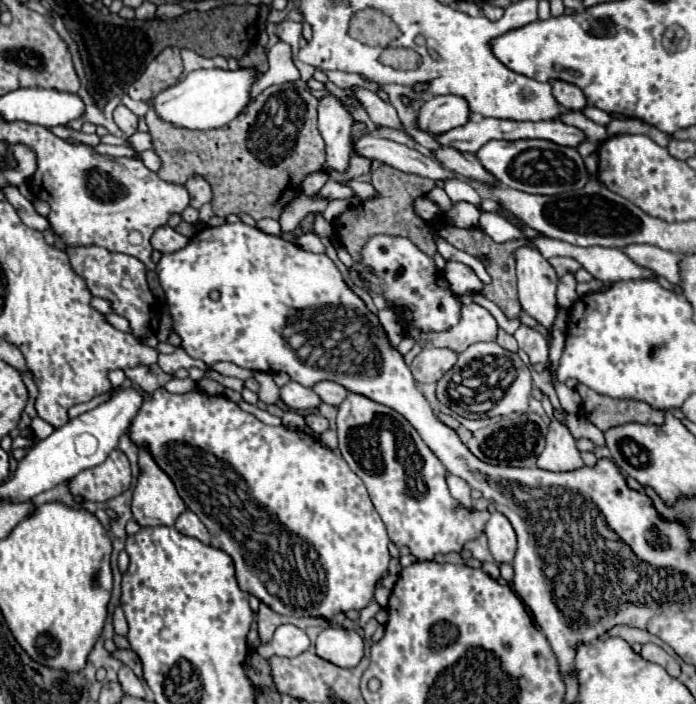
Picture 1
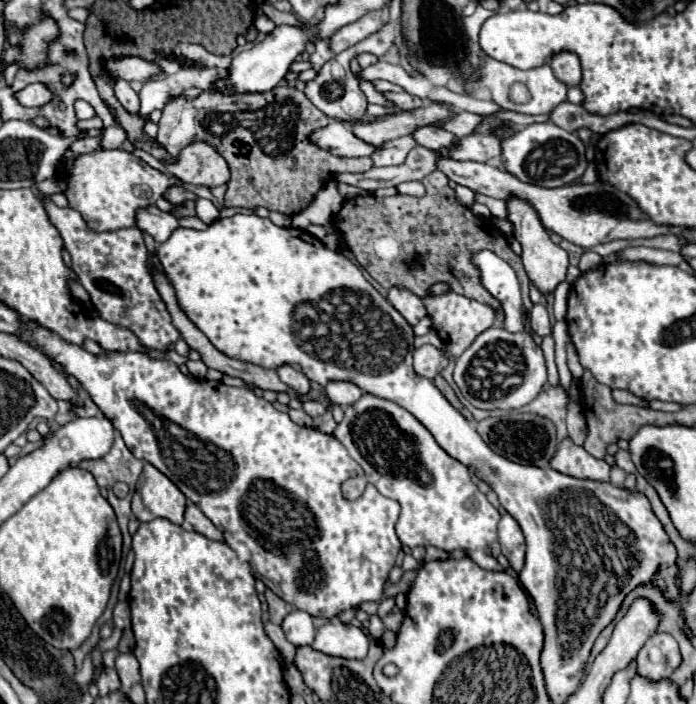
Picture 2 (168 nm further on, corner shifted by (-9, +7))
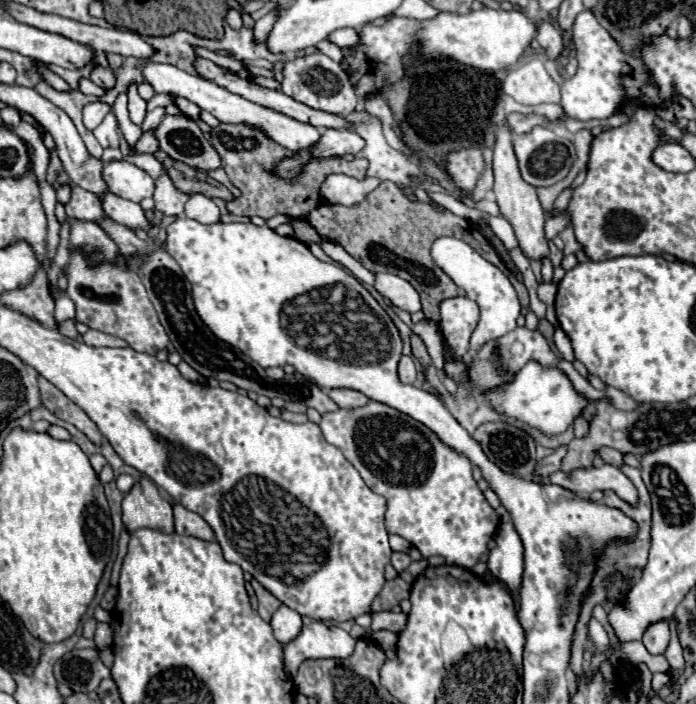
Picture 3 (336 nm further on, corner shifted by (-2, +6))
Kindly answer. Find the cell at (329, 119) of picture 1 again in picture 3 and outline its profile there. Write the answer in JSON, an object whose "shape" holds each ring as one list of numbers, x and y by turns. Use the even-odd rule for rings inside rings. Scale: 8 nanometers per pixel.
{"shape":[[322,52,288,60,284,66,284,80,280,90,302,104,308,104,310,108,340,114,340,116,348,116,350,112,356,110,358,104,358,96,352,88,352,82,348,80,348,74]]}

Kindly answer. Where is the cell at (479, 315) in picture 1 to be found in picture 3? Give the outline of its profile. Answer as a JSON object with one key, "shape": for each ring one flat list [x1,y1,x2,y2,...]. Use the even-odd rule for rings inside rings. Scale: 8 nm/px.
{"shape":[[446,298,440,304,440,330,446,344,452,348,452,356,466,356,470,350,470,336,480,320,480,308,474,300]]}

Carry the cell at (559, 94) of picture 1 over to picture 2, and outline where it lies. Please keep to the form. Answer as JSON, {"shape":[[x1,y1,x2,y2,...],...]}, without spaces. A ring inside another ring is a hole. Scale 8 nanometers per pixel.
{"shape":[[559,51,551,55,549,67,555,71,555,77,565,85,579,85,581,65,579,65,579,57,573,51]]}

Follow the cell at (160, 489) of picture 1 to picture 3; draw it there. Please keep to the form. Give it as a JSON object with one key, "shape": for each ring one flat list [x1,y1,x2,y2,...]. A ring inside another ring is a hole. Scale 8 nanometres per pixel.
{"shape":[[142,476,122,500,122,520,128,532,138,528,154,528,160,532,174,532,172,504,162,498,158,486]]}

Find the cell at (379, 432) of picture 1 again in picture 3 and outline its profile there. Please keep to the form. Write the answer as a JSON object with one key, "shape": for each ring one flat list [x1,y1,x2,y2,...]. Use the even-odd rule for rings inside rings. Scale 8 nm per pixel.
{"shape":[[370,400,366,406,362,406,362,408,350,408,350,410,342,410,342,408,340,408,340,410,336,410,336,412,324,414,324,416,322,416,322,422,320,422,320,430,322,430,324,438,326,438,326,442,330,442,332,446,336,446,336,448,342,450,342,454,348,458,348,462,360,472,360,476,362,476,362,480,366,482,366,486,368,486,372,492,376,492,376,494,380,494,380,496,386,498,386,502,388,502,388,510,386,510,386,530,388,530,388,534,398,534,398,536,402,536,402,538,408,540,414,548,418,548,424,558,430,558,430,556,438,554,438,556,446,558,448,564,458,564,458,566,464,566,464,568,474,568,474,566,480,562,480,556,488,550,488,542,492,540,492,536,494,536,494,532,496,532,496,528,498,528,498,514,496,514,494,508,486,502,484,494,480,492,478,484,474,482,474,478,472,478,472,464,470,464,468,458,464,458,464,456,456,454,452,448,444,446,444,444,436,438,436,434,434,434,432,430,428,430,424,424,416,422,414,418,410,418,410,416,406,416,406,414,402,414,402,412,386,406,386,404,372,402,372,400]]}

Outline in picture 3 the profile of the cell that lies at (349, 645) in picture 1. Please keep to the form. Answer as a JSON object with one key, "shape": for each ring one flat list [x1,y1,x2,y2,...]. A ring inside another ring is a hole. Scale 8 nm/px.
{"shape":[[312,622,302,628,300,636,284,646,284,664,290,676,296,676,300,662,308,658,348,658,356,640,338,626]]}

